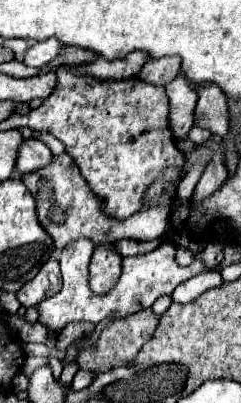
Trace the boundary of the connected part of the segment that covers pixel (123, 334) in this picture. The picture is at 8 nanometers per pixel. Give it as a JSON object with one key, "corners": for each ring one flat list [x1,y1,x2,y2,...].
{"corners":[[142,310,142,312,136,312,136,314,130,314,122,320,116,320,112,322,108,328,102,330,98,342,94,346,88,346,88,348,82,348,76,356,76,364,80,370,88,370,88,372,94,372,94,374,102,374,102,372,108,372,112,368,118,368,118,366,126,366,130,362,136,360,138,352,142,350,142,346,152,340,156,328,160,324,160,316,154,314,152,310]]}

